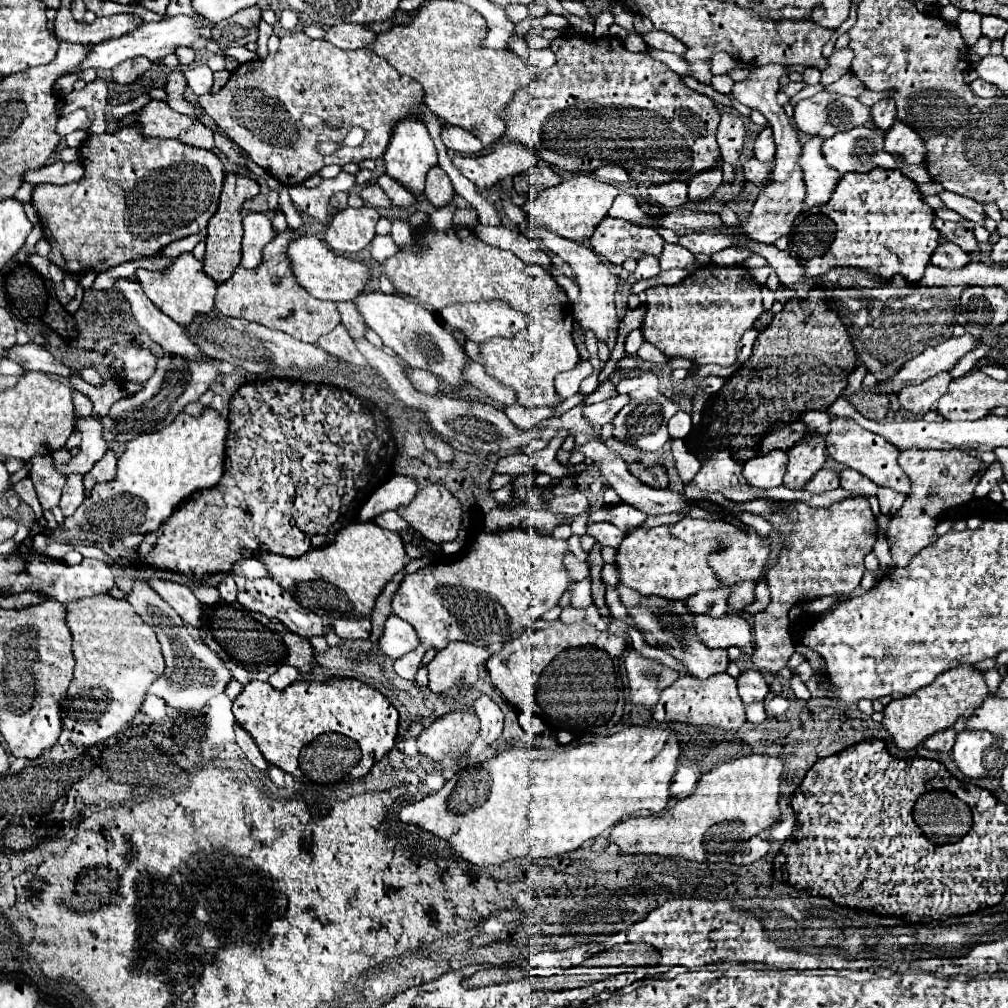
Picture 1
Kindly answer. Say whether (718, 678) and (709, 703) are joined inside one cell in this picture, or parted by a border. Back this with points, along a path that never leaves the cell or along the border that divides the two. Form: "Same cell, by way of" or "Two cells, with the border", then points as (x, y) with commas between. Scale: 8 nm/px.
Same cell, by way of (713, 691)

